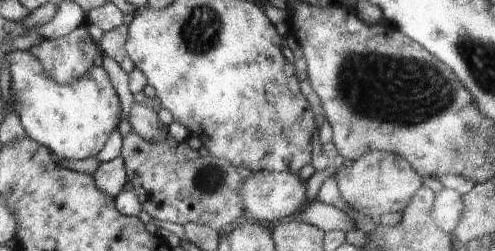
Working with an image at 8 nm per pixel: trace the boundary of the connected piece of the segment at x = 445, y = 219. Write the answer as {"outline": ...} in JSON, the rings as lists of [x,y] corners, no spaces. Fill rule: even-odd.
{"outline":[[[442,188],[434,195],[432,218],[441,229],[444,229],[450,234],[460,222],[464,212],[462,197],[457,191],[447,188]]]}

